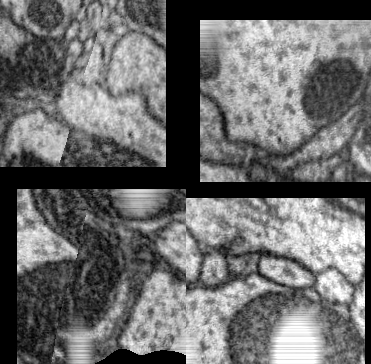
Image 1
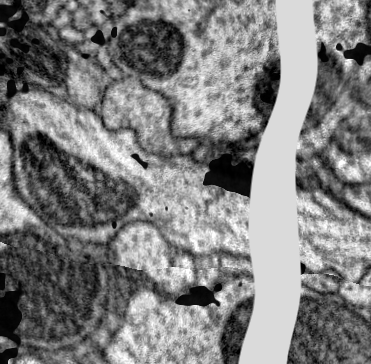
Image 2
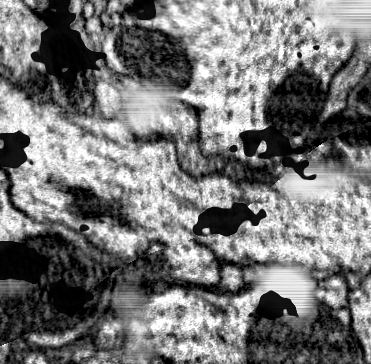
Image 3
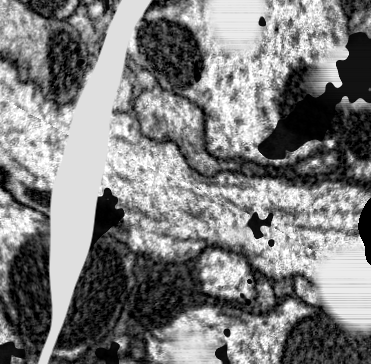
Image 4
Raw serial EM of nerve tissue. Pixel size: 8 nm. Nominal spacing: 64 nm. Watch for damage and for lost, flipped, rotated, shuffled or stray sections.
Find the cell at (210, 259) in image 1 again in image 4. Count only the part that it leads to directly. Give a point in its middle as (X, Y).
(265, 295)

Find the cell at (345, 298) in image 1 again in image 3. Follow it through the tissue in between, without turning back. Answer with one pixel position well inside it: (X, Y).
(332, 291)

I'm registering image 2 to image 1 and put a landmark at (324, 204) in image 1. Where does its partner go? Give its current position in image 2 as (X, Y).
(327, 209)

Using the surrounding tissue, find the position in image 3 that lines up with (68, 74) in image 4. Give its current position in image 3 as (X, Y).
(82, 88)

